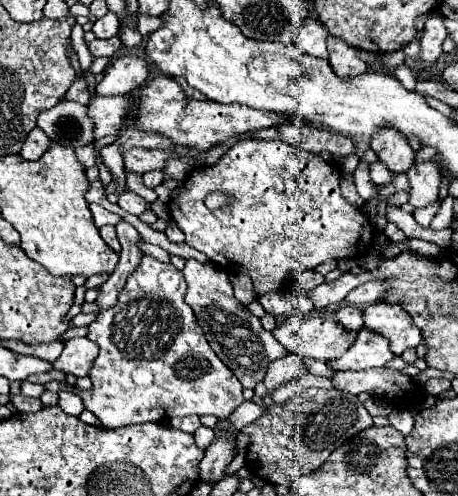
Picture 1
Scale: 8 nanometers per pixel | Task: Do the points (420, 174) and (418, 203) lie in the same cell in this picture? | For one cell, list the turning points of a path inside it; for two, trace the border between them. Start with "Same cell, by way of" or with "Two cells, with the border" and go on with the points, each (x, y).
Same cell, by way of (418, 189)

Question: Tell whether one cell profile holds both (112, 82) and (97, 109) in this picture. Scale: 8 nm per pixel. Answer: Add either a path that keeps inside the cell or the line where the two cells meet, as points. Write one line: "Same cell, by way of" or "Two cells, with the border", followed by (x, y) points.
Two cells, with the border (98, 84), (96, 86), (96, 94), (99, 94), (101, 97), (131, 95)

